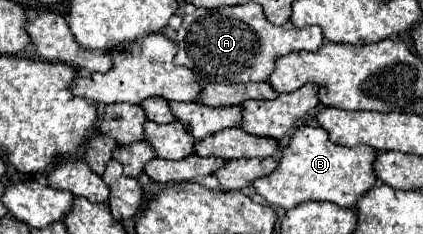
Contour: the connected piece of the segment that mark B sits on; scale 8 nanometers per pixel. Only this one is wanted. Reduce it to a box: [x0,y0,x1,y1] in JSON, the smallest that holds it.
[253,125,375,209]

